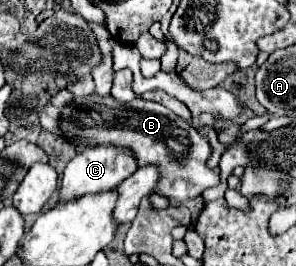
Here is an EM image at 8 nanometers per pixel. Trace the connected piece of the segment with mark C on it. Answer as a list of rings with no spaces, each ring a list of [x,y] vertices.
[[[119,145],[87,147],[79,151],[77,157],[71,159],[69,165],[65,167],[61,189],[59,189],[59,201],[81,197],[85,193],[99,193],[99,191],[115,189],[115,185],[125,181],[131,173],[135,173],[135,169],[137,169],[137,155],[129,147],[119,147]]]

